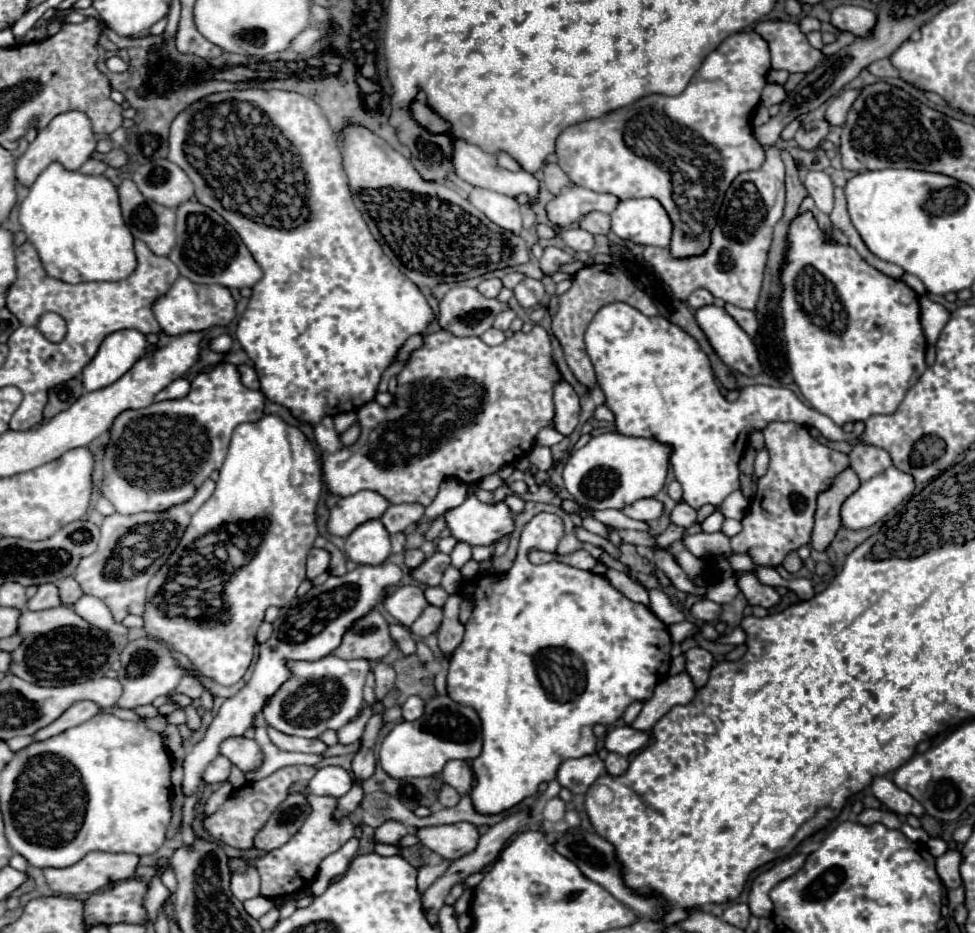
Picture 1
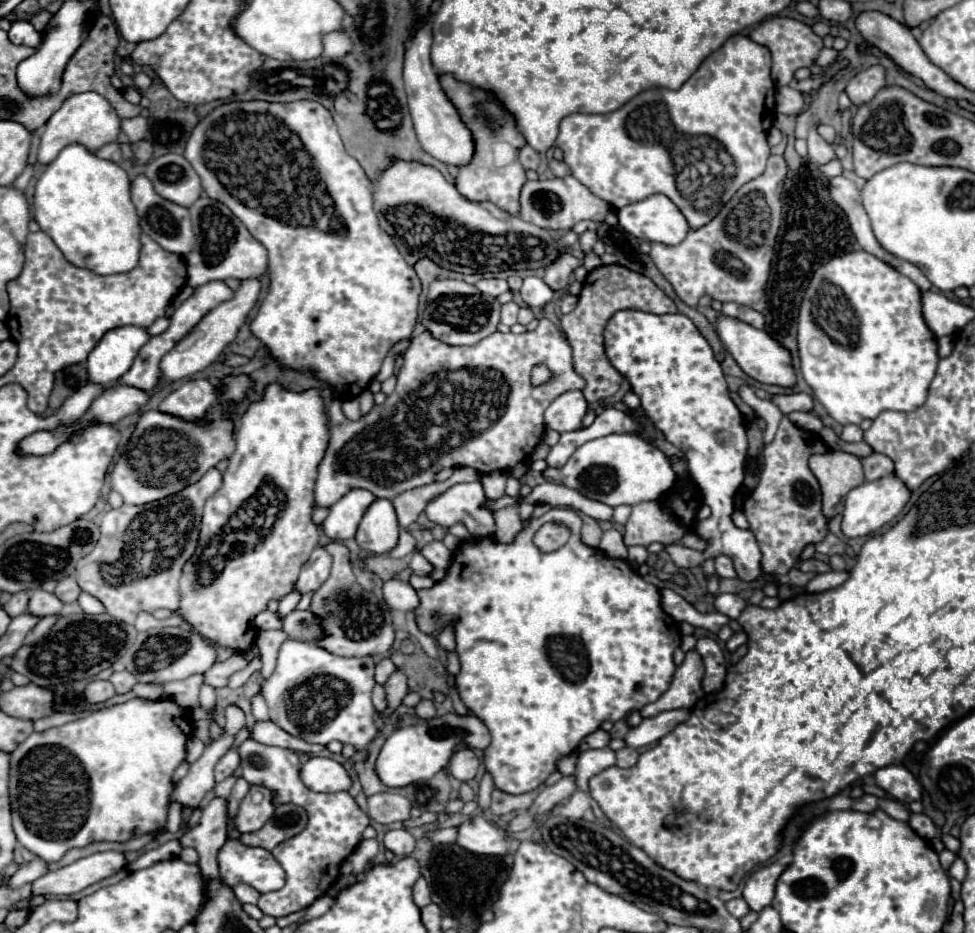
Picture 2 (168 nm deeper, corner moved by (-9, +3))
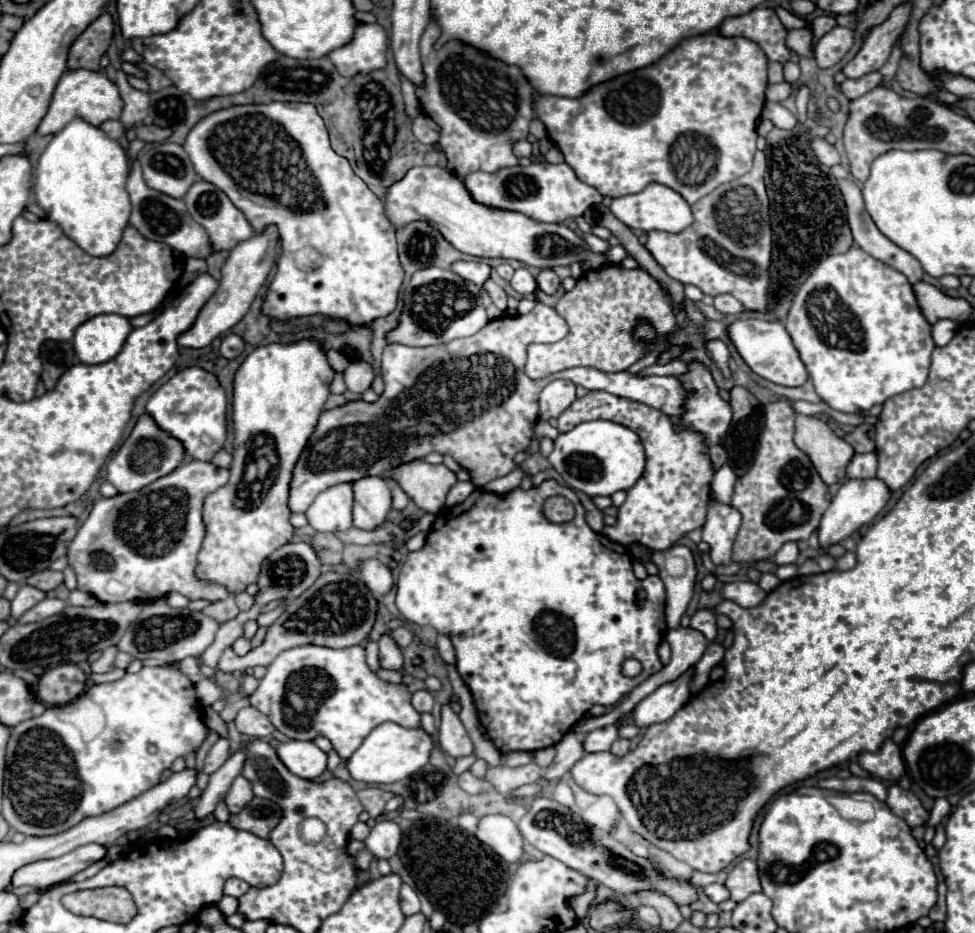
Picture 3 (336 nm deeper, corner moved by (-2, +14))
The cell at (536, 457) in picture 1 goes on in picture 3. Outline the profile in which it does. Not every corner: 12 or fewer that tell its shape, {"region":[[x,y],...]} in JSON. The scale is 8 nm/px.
{"region":[[606,391],[558,431],[594,419],[632,429],[646,469],[602,531],[662,551],[704,525],[714,465],[704,433]]}

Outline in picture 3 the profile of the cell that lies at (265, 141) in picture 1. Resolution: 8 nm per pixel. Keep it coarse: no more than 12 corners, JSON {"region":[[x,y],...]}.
{"region":[[314,105],[220,109],[184,149],[282,255],[272,319],[364,325],[404,271]]}

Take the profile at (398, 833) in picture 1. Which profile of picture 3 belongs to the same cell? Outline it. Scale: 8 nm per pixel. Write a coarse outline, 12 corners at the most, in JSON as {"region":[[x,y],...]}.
{"region":[[394,821],[376,823],[366,849],[376,859],[398,851],[402,831]]}

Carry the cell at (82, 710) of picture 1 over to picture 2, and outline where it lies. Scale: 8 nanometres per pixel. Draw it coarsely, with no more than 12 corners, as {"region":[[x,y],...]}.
{"region":[[89,682],[83,702],[99,704],[115,696],[111,682]]}

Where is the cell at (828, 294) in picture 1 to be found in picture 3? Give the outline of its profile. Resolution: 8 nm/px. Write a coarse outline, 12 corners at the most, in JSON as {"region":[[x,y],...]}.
{"region":[[860,247],[784,327],[820,399],[868,411],[928,379],[932,325]]}

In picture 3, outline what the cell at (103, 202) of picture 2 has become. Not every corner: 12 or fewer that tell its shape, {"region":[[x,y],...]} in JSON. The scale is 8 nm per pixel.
{"region":[[80,117],[26,142],[36,201],[86,253],[130,217],[126,151]]}

